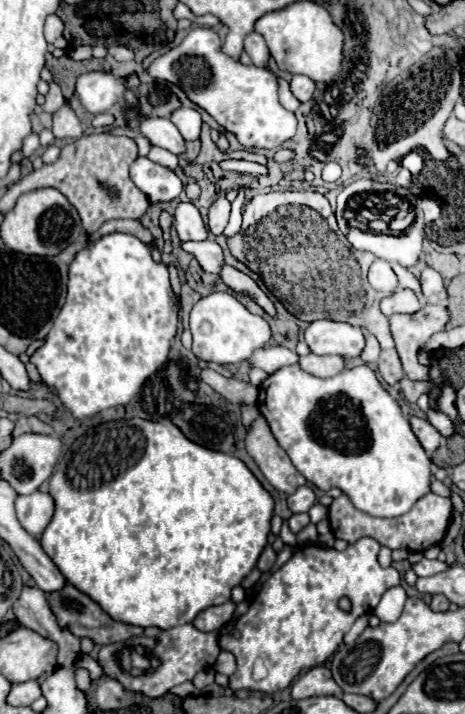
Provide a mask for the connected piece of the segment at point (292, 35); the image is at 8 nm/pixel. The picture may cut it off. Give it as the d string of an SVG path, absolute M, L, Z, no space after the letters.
M292 3L280 11L270 11L256 21L254 31L264 37L270 55L282 71L302 73L312 81L332 83L344 69L344 33L334 23L332 15L316 3Z

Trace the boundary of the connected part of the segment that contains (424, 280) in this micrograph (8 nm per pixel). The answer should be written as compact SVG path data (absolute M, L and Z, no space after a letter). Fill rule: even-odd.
M426 267L426 269L422 271L422 275L420 275L420 287L422 287L422 293L424 293L426 297L432 297L432 295L444 291L444 281L442 281L440 273L436 273L434 269Z

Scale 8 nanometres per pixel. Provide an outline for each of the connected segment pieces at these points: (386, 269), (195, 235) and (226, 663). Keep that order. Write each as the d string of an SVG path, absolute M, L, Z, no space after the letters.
M376 259L370 265L368 281L370 281L370 285L376 291L382 291L382 293L392 293L392 291L398 289L398 277L396 277L396 273L392 271L390 263L382 261L382 259Z
M180 203L174 211L176 231L182 241L206 241L208 227L200 215L200 211L192 203Z
M222 653L220 659L218 659L218 663L216 663L214 667L216 667L216 671L220 671L220 673L224 673L224 675L232 675L232 671L234 671L232 655L230 655L230 653Z

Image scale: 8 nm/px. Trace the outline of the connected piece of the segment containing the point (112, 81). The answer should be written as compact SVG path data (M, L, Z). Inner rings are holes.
M84 73L78 77L76 81L76 93L78 99L82 101L82 105L90 111L90 113L104 113L108 111L116 101L120 101L120 97L124 97L126 91L126 77L116 77L114 73Z

